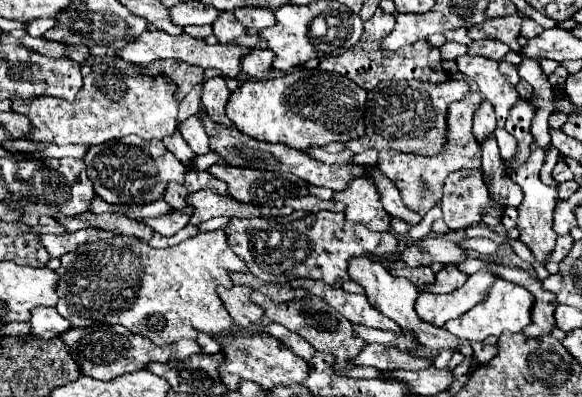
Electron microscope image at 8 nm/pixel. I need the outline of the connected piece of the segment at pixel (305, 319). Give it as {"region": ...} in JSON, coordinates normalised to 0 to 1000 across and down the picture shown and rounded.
{"region":[[[438,730],[438,736],[431,736],[431,751],[435,751],[435,766],[448,766],[448,776],[455,776],[455,796],[466,811],[493,821],[500,836],[517,841],[517,851],[527,856],[541,882],[569,892],[572,897],[572,917],[569,917],[572,927],[586,927],[586,922],[589,927],[607,927],[603,902],[610,902],[627,877],[627,861],[613,856],[607,846],[607,826],[603,826],[600,806],[593,806],[593,796],[586,796],[576,776],[558,766],[558,756],[548,751],[548,746],[524,741],[517,756],[469,761],[455,741]]]}

